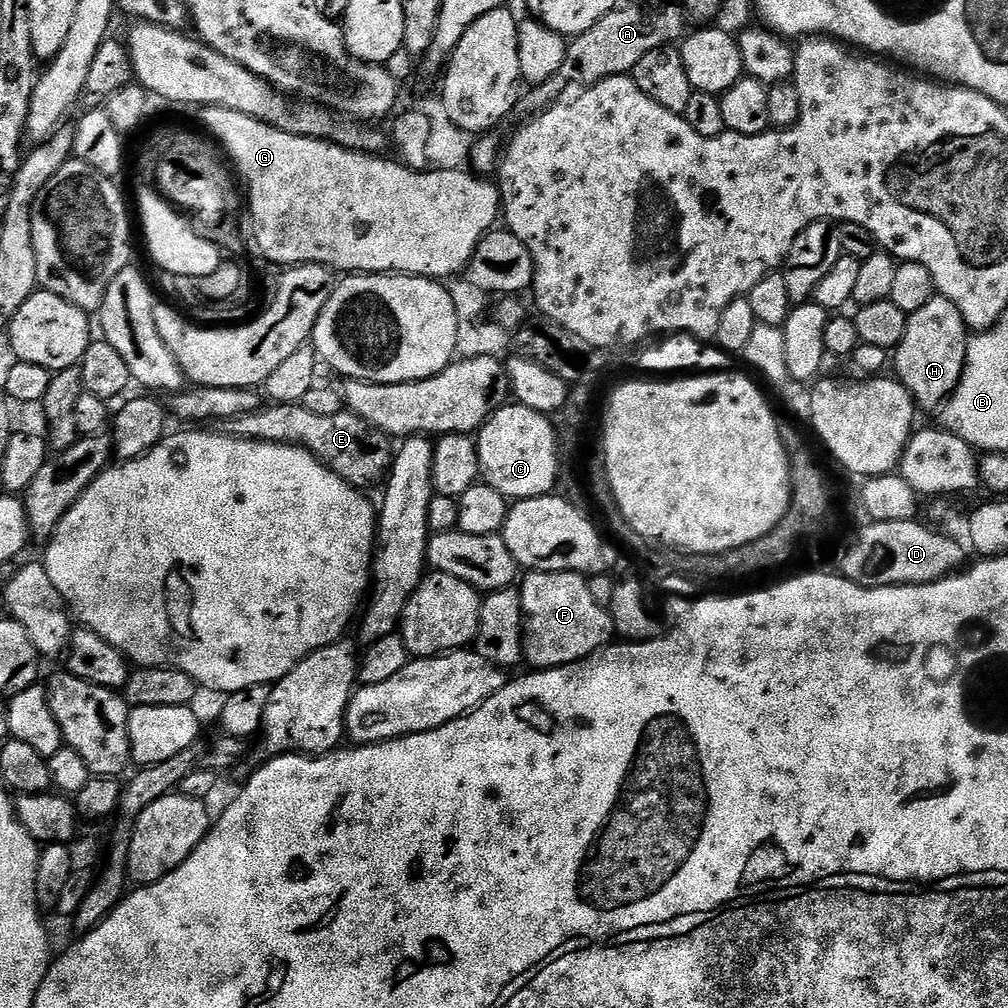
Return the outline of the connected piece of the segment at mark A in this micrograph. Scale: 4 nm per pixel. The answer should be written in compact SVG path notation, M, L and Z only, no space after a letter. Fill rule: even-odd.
M679 3L676 4L668 4L652 13L643 12L636 4L628 4L625 8L624 5L618 6L613 12L607 12L602 19L594 22L594 26L590 26L590 30L568 40L566 58L556 77L546 84L529 87L528 93L525 91L519 97L519 111L539 113L559 97L556 95L563 90L564 84L591 86L607 76L629 75L632 68L638 66L638 61L650 54L650 50L679 41L686 32L686 12Z

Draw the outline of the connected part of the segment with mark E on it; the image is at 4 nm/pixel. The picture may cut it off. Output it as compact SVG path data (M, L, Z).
M269 403L257 412L227 421L226 432L242 440L265 440L271 444L294 444L297 448L306 448L347 484L361 490L368 490L371 484L379 485L392 467L394 444L388 433L347 410L338 414L310 414L303 403Z

